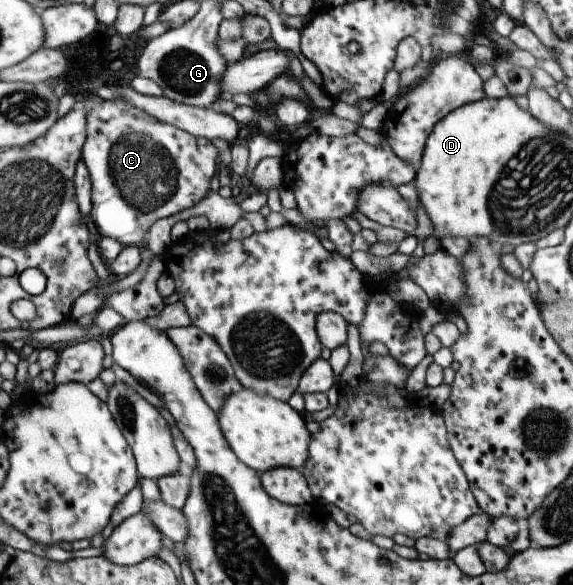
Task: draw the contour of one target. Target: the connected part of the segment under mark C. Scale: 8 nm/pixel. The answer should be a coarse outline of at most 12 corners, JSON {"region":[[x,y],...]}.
{"region":[[89,93],[99,238],[143,248],[207,197],[211,140]]}

